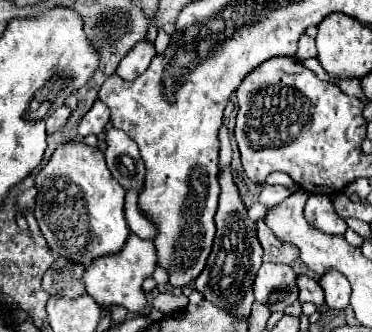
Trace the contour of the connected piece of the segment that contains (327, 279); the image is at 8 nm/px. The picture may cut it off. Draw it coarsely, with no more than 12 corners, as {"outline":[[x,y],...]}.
{"outline":[[338,272],[324,274],[326,306],[344,310],[348,306],[350,284]]}

